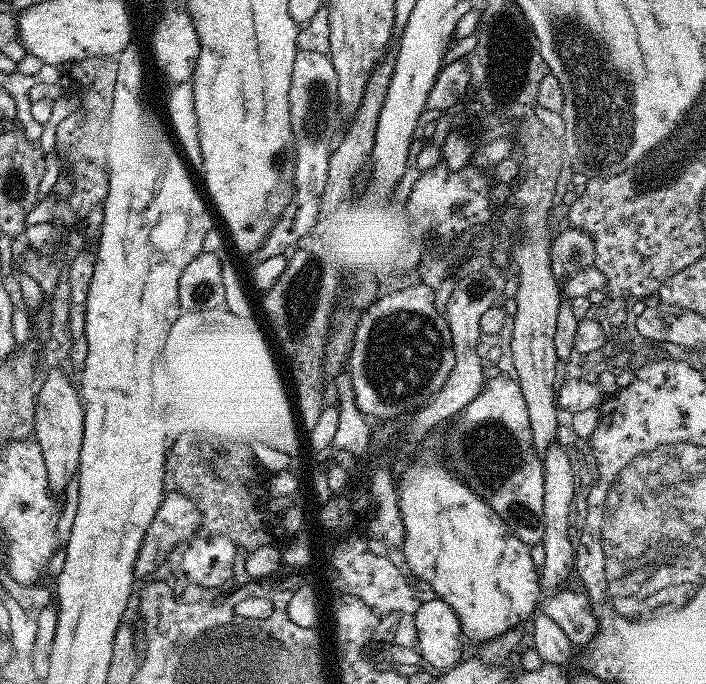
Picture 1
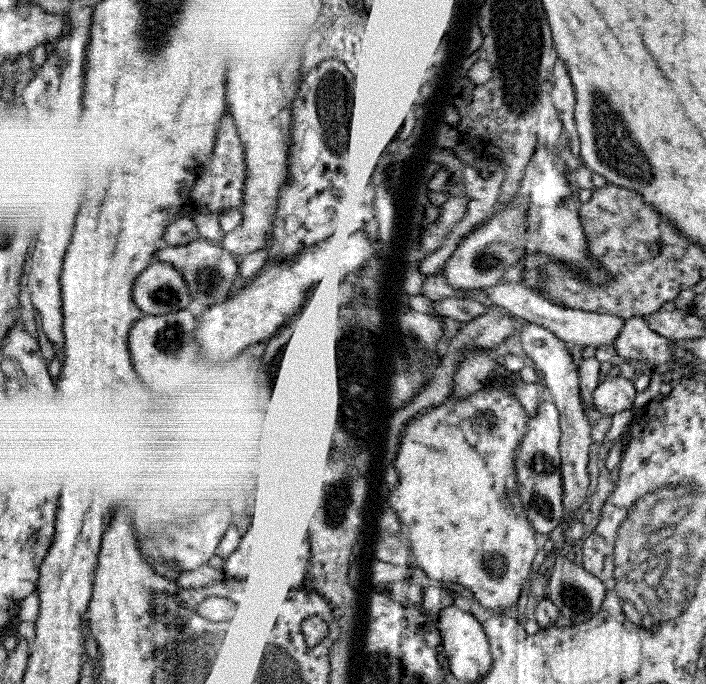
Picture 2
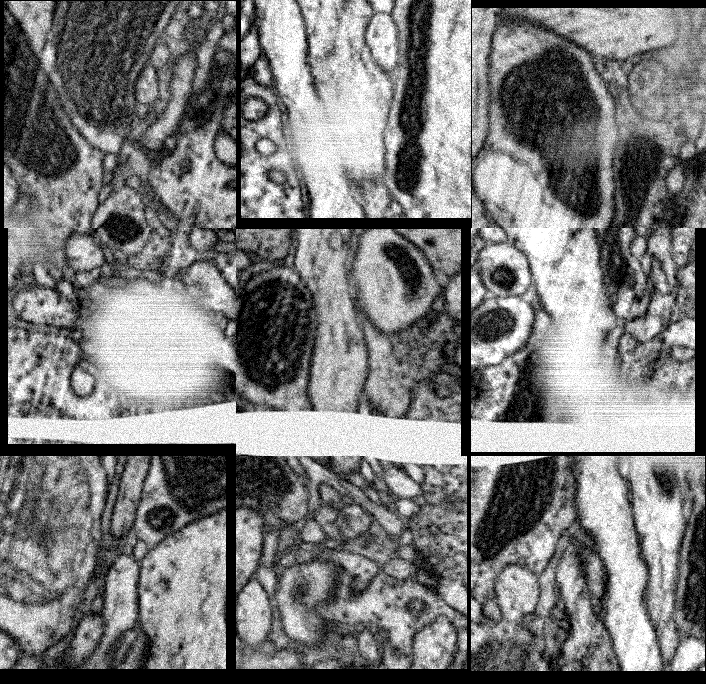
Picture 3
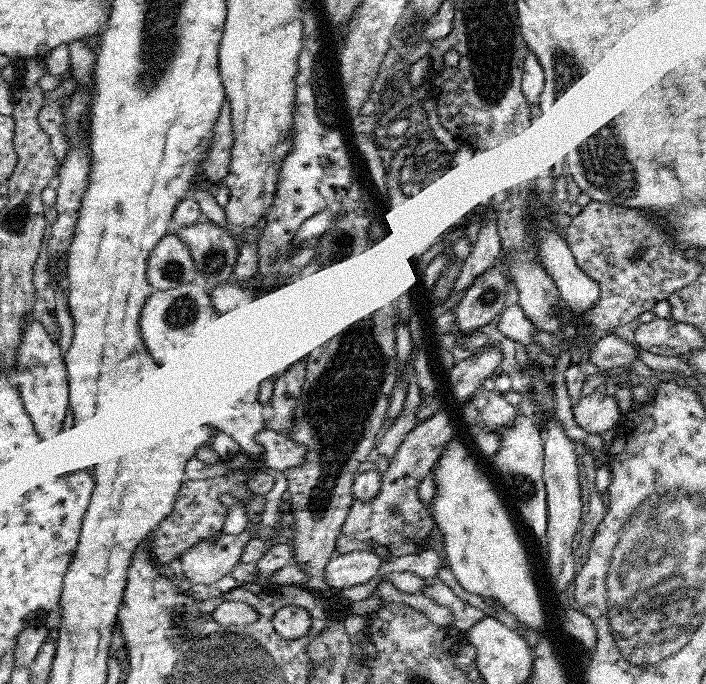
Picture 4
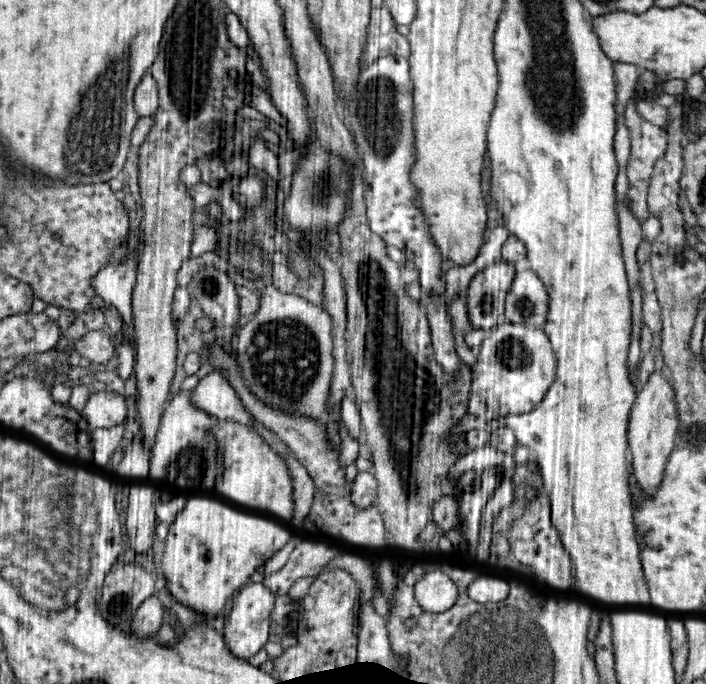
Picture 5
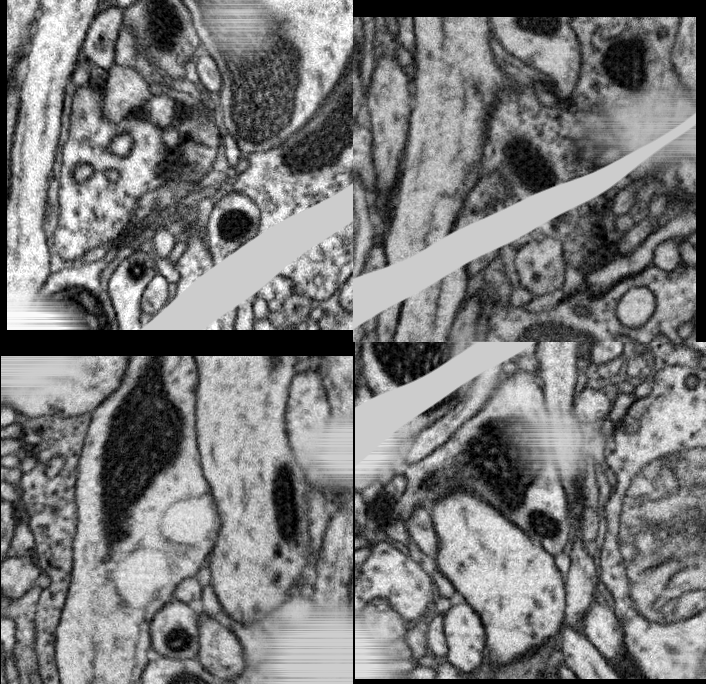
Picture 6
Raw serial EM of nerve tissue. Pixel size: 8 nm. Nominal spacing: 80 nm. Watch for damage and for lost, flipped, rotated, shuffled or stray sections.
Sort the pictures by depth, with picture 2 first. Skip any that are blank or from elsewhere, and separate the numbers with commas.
2, 4, 5, 1, 6, 3

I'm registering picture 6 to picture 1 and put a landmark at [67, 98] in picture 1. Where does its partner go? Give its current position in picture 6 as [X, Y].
[36, 451]

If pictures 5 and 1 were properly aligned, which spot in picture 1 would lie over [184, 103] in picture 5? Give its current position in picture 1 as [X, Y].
[510, 100]

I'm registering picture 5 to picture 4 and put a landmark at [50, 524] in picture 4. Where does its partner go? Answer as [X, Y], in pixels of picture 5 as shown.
[664, 535]

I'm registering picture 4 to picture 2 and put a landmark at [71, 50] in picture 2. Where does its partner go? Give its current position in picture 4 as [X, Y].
[91, 40]

